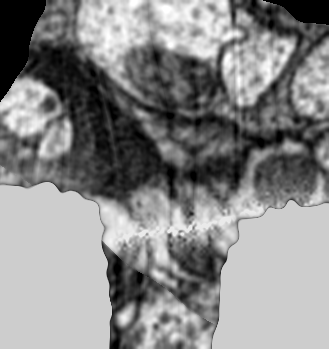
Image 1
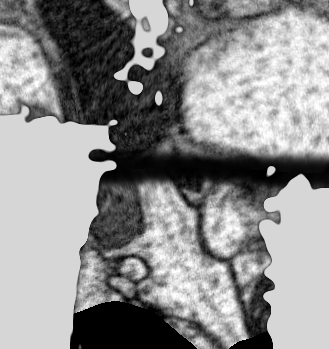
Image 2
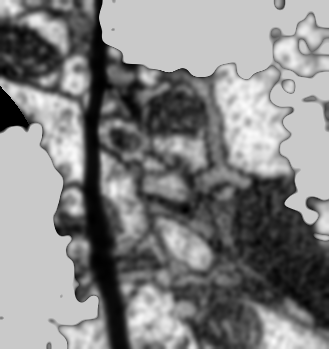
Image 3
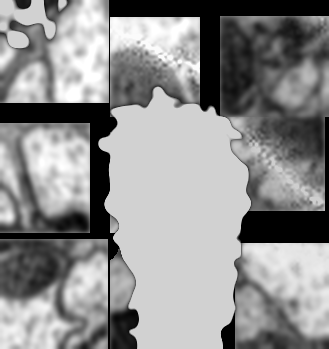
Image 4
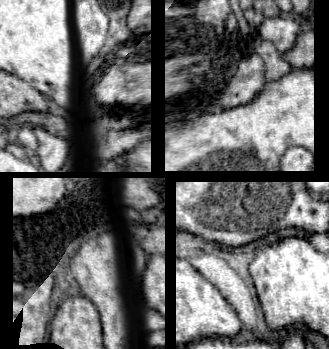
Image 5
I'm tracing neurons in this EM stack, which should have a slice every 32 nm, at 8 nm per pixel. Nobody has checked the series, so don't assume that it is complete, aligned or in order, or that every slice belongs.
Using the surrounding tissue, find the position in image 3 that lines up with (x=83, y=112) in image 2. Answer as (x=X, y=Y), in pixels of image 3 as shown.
(x=264, y=276)

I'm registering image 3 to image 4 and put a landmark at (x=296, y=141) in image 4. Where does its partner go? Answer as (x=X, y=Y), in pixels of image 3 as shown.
(x=172, y=119)

